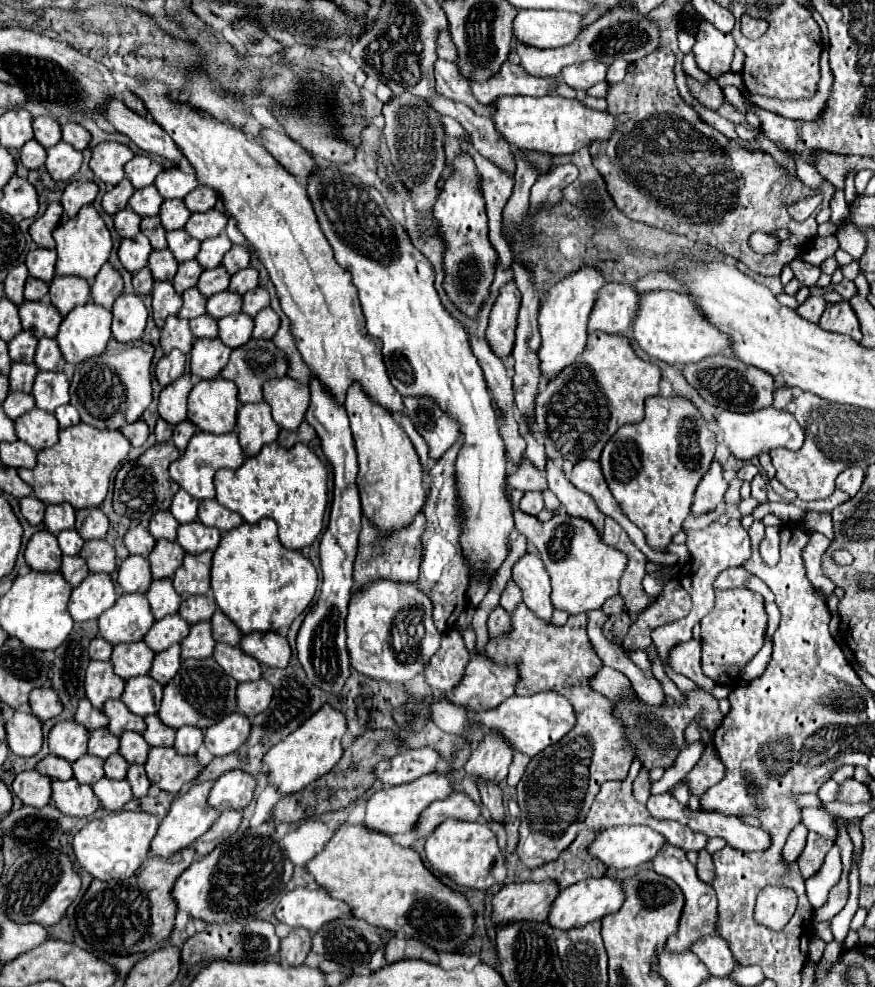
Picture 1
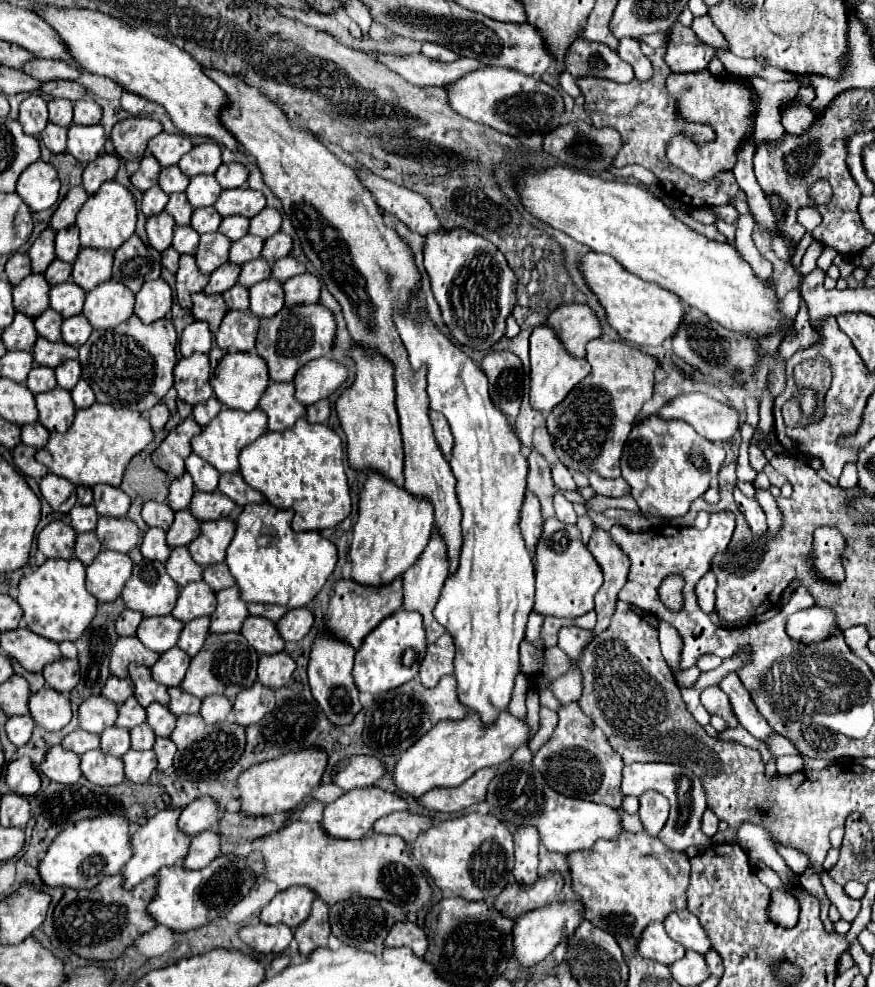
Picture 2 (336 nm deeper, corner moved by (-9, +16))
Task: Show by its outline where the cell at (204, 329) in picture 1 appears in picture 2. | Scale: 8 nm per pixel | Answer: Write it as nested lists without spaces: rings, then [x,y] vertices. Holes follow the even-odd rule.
[[[235,284],[233,288],[229,288],[227,292],[223,292],[225,304],[229,310],[247,310],[249,308],[249,296],[247,296],[247,288]]]

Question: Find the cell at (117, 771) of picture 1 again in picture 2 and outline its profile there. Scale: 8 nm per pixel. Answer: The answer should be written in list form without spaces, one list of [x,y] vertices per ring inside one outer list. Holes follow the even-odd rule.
[[[139,724],[139,728],[131,730],[131,748],[133,750],[151,750],[155,742],[155,734],[147,724]]]

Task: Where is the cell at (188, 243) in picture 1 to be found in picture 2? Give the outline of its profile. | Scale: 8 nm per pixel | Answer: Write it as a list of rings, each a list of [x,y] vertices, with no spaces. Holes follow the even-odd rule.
[[[213,206],[209,208],[197,208],[193,212],[193,218],[191,218],[191,228],[197,232],[197,234],[207,234],[207,232],[215,232],[221,224],[221,216],[219,212],[215,212]]]

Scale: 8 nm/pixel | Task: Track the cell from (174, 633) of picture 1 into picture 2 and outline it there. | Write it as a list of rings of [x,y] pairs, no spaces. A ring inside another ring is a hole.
[[[203,580],[191,582],[181,588],[171,616],[181,622],[191,622],[193,618],[209,616],[215,610],[215,604],[215,594],[211,592],[211,588],[207,588],[207,584],[203,584]]]

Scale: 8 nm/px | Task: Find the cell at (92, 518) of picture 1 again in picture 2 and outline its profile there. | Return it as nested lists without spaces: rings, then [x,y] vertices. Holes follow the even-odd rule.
[[[107,484],[93,486],[93,506],[97,508],[99,516],[123,518],[129,510],[129,504],[129,496],[121,488]]]

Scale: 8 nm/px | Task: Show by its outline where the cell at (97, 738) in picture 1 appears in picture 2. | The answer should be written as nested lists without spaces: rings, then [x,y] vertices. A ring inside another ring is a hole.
[[[135,698],[125,700],[125,702],[117,708],[117,712],[119,712],[119,716],[117,716],[115,726],[119,726],[119,728],[131,730],[131,728],[135,728],[135,726],[139,726],[139,724],[145,722],[145,708],[139,706]]]

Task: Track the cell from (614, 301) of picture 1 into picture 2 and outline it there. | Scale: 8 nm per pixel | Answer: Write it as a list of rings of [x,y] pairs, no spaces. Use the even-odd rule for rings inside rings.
[[[561,304],[547,318],[551,328],[557,328],[559,338],[573,356],[585,356],[585,344],[601,336],[599,316],[589,304]]]

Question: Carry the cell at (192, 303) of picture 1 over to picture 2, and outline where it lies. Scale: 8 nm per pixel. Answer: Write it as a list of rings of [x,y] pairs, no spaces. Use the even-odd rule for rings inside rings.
[[[225,262],[209,276],[209,284],[205,286],[203,292],[205,294],[221,294],[237,282],[237,276],[239,276],[239,266]]]

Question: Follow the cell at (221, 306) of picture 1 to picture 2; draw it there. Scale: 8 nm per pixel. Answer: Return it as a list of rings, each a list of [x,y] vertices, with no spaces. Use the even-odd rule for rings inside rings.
[[[255,258],[255,260],[241,266],[241,274],[239,274],[237,284],[251,288],[253,284],[257,284],[257,282],[269,278],[269,276],[271,276],[271,266],[263,258]]]

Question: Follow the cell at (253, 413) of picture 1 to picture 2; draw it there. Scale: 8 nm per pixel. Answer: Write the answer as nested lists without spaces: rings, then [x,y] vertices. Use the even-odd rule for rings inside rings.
[[[271,382],[267,386],[265,394],[259,400],[259,408],[269,418],[269,430],[283,432],[305,416],[305,406],[295,400],[293,392],[295,392],[293,384]]]

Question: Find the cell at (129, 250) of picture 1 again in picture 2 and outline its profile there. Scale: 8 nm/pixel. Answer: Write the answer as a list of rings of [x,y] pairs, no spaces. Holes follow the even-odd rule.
[[[161,212],[161,214],[155,214],[155,216],[147,218],[145,230],[147,230],[149,246],[155,248],[157,252],[163,252],[165,248],[169,248],[173,228],[175,228],[175,220],[171,220],[171,216],[167,212]]]

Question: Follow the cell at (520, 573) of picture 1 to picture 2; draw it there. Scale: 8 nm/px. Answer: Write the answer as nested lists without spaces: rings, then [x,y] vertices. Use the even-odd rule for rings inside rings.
[[[529,490],[525,492],[525,502],[523,502],[523,510],[521,510],[521,532],[525,538],[527,550],[531,554],[535,554],[537,542],[543,532],[543,516],[541,516],[541,506],[539,506],[537,496],[531,494]]]

